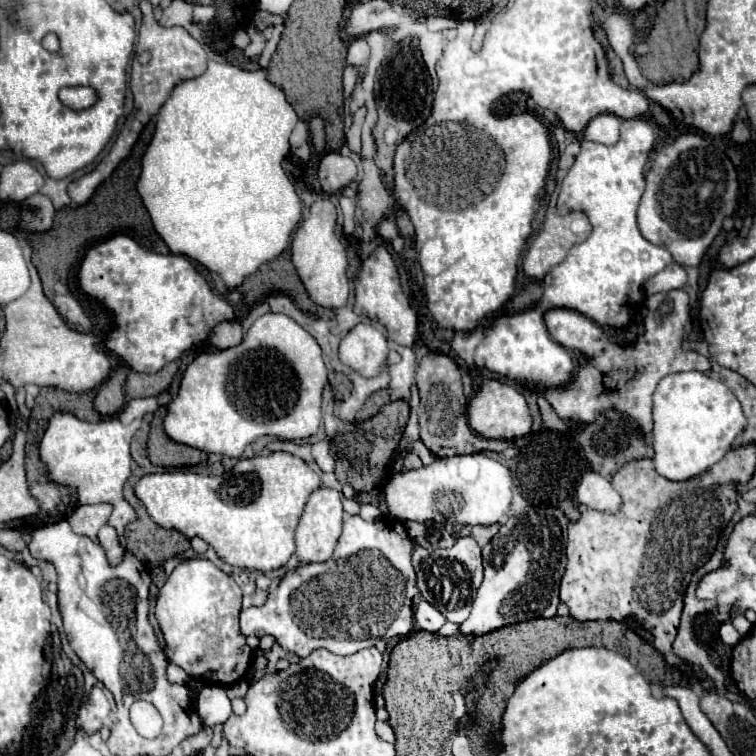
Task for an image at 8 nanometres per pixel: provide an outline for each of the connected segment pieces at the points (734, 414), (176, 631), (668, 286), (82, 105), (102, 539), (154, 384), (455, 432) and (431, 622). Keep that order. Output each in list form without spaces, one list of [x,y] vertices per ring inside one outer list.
[[[695,370],[669,374],[653,394],[655,470],[669,480],[693,478],[719,462],[743,428],[741,404],[723,382]]]
[[[193,558],[177,564],[177,568],[171,572],[167,582],[159,590],[157,610],[155,610],[159,628],[165,638],[165,646],[167,650],[173,650],[169,662],[181,666],[191,678],[199,678],[205,684],[229,686],[245,678],[253,650],[247,646],[245,636],[239,630],[239,610],[241,610],[241,588],[231,576],[221,572],[213,562],[205,558]]]
[[[671,262],[665,270],[661,270],[651,280],[647,280],[645,286],[643,286],[643,290],[645,290],[645,294],[669,292],[669,290],[675,290],[675,288],[683,288],[685,282],[687,282],[685,266],[681,266],[677,262]]]
[[[77,86],[77,88],[63,88],[59,92],[59,100],[71,110],[85,110],[85,108],[91,108],[99,98],[95,90]]]
[[[105,524],[105,526],[99,530],[99,536],[97,536],[97,538],[99,538],[99,544],[103,546],[103,550],[105,550],[105,554],[107,554],[107,562],[111,562],[111,566],[117,566],[117,564],[123,560],[123,556],[125,556],[127,550],[121,546],[115,528],[109,526],[109,524]]]
[[[179,360],[167,364],[157,374],[141,374],[141,372],[129,372],[125,380],[125,398],[147,398],[147,396],[159,396],[163,390],[169,388],[169,384],[175,378],[175,372],[179,368]]]
[[[427,354],[419,360],[415,370],[415,380],[419,386],[421,406],[419,406],[419,428],[423,444],[439,458],[473,454],[481,450],[503,452],[509,444],[507,440],[489,440],[475,434],[467,424],[467,398],[461,388],[461,370],[445,354]]]
[[[427,600],[419,602],[419,608],[415,612],[415,620],[427,632],[437,632],[445,624],[443,614],[439,614],[439,610],[435,610]]]

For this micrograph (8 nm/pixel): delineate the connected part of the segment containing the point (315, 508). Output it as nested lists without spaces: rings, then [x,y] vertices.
[[[319,488],[311,494],[303,516],[299,518],[299,526],[295,530],[295,556],[301,564],[311,562],[327,562],[333,556],[333,548],[341,536],[341,524],[343,524],[343,506],[341,506],[341,494],[331,488]]]

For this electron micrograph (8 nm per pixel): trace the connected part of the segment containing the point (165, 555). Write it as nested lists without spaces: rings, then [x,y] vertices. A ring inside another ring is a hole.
[[[133,474],[127,480],[125,488],[123,488],[125,500],[137,512],[137,520],[131,522],[125,528],[125,534],[127,534],[127,550],[131,554],[135,554],[141,562],[145,562],[149,566],[159,566],[165,560],[177,556],[179,552],[185,552],[189,548],[189,540],[183,534],[179,534],[177,530],[163,530],[163,528],[159,528],[147,516],[145,506],[133,494],[133,486],[135,486],[135,482],[141,476],[143,474]]]

